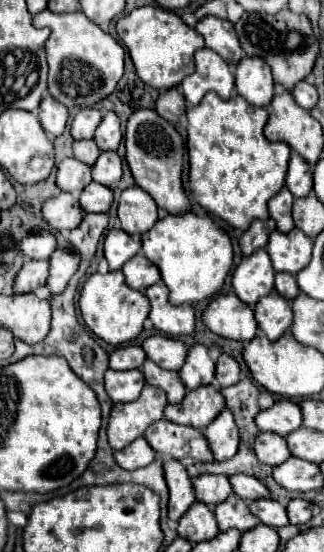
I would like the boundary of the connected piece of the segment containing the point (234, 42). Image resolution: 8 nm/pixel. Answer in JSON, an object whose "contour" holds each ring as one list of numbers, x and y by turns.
{"contour":[[206,16,196,24,196,32,204,38,206,48,214,50,230,66,236,66,244,58,232,22,220,20,216,16]]}

